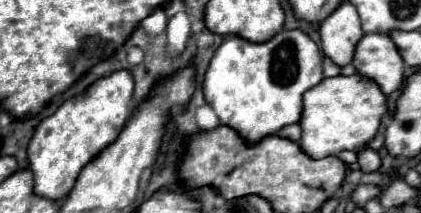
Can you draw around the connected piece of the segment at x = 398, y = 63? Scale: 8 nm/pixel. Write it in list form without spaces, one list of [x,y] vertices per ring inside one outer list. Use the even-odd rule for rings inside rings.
[[[365,34],[355,48],[353,66],[361,76],[377,82],[385,96],[403,84],[405,64],[387,34]]]

